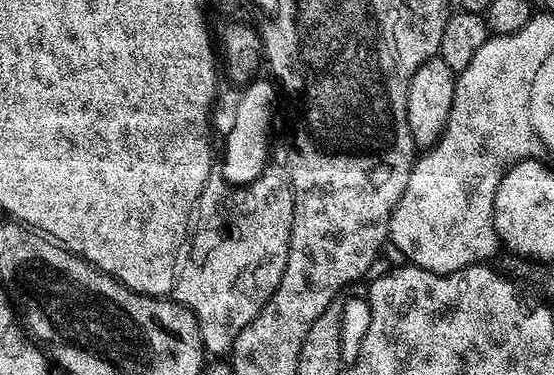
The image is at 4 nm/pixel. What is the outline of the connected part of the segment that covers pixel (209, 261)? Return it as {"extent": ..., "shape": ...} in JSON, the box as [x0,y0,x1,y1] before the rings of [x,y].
{"extent":[172,166,293,358],"shape":[[[269,166],[265,169],[261,176],[255,178],[251,184],[232,185],[226,183],[220,175],[214,174],[205,182],[205,189],[201,191],[201,196],[197,200],[195,209],[195,219],[191,224],[191,239],[187,244],[187,256],[189,252],[189,261],[178,263],[177,275],[173,281],[172,299],[182,304],[185,308],[193,311],[193,317],[197,320],[199,326],[199,334],[201,341],[205,347],[206,353],[213,358],[225,358],[233,351],[233,343],[235,338],[239,338],[239,334],[243,330],[243,326],[247,326],[259,314],[259,310],[263,310],[263,306],[271,298],[271,294],[275,294],[275,290],[279,286],[279,282],[283,278],[283,270],[287,266],[287,254],[289,253],[289,239],[291,238],[291,222],[293,221],[293,183],[289,177],[288,171],[284,167],[274,168]]]}

